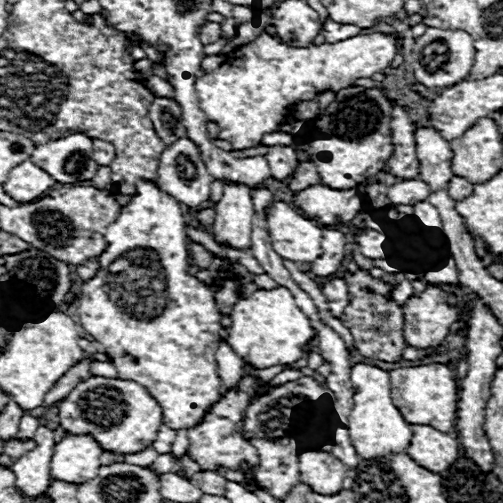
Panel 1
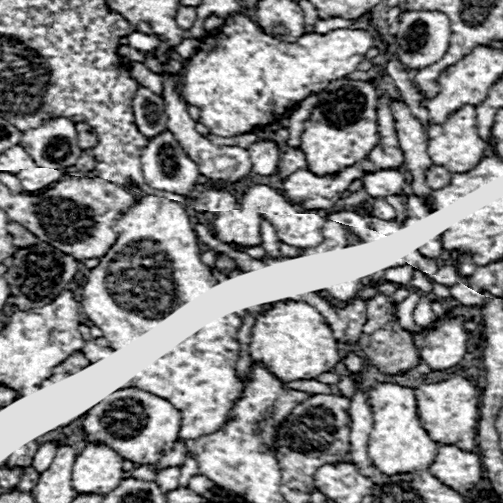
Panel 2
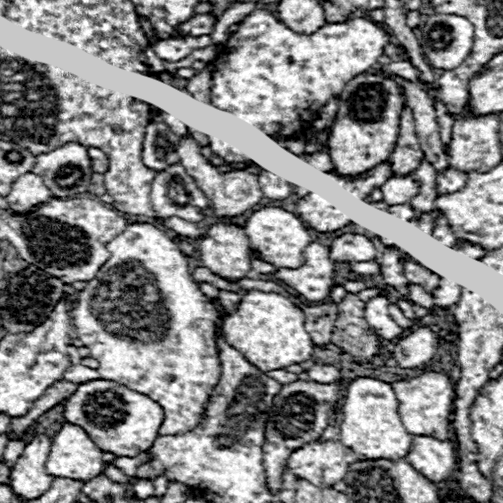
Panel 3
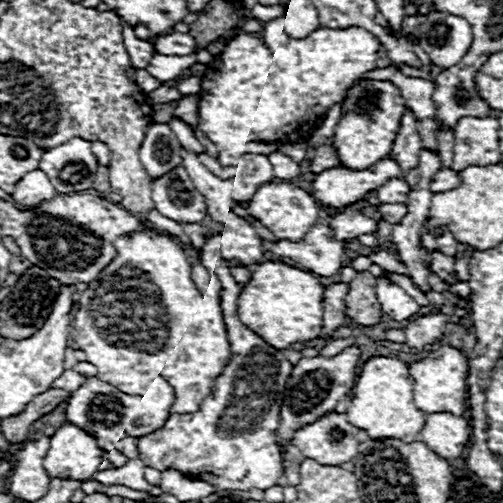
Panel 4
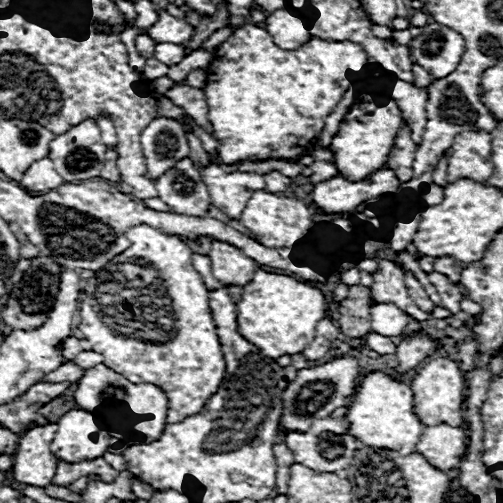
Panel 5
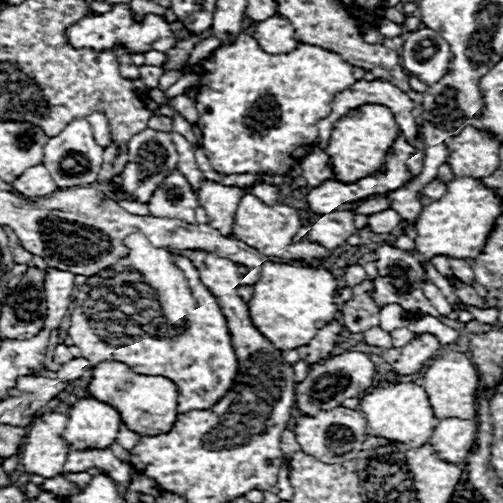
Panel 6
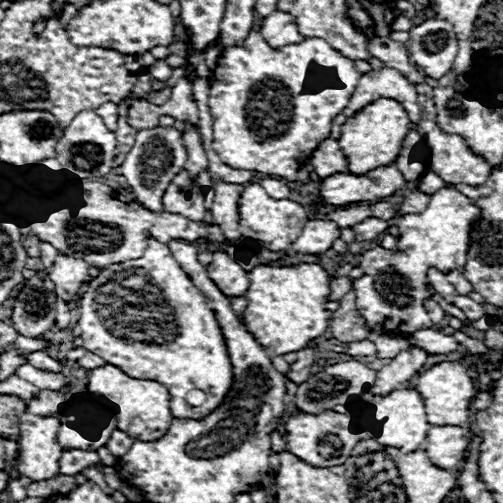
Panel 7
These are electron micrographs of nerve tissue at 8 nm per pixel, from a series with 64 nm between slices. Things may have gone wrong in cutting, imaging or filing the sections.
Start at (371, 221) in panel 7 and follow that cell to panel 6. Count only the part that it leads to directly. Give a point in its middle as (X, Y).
(384, 223)

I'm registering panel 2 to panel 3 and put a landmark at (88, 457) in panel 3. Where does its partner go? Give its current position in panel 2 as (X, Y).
(111, 465)

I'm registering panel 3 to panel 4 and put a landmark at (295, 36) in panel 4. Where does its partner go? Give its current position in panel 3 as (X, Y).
(297, 33)

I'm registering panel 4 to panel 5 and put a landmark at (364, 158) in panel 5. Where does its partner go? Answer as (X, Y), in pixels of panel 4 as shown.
(370, 146)

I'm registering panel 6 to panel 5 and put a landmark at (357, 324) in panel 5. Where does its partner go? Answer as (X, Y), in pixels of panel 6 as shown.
(366, 317)

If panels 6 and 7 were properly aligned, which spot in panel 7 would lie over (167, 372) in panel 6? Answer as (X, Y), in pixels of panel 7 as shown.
(158, 379)

